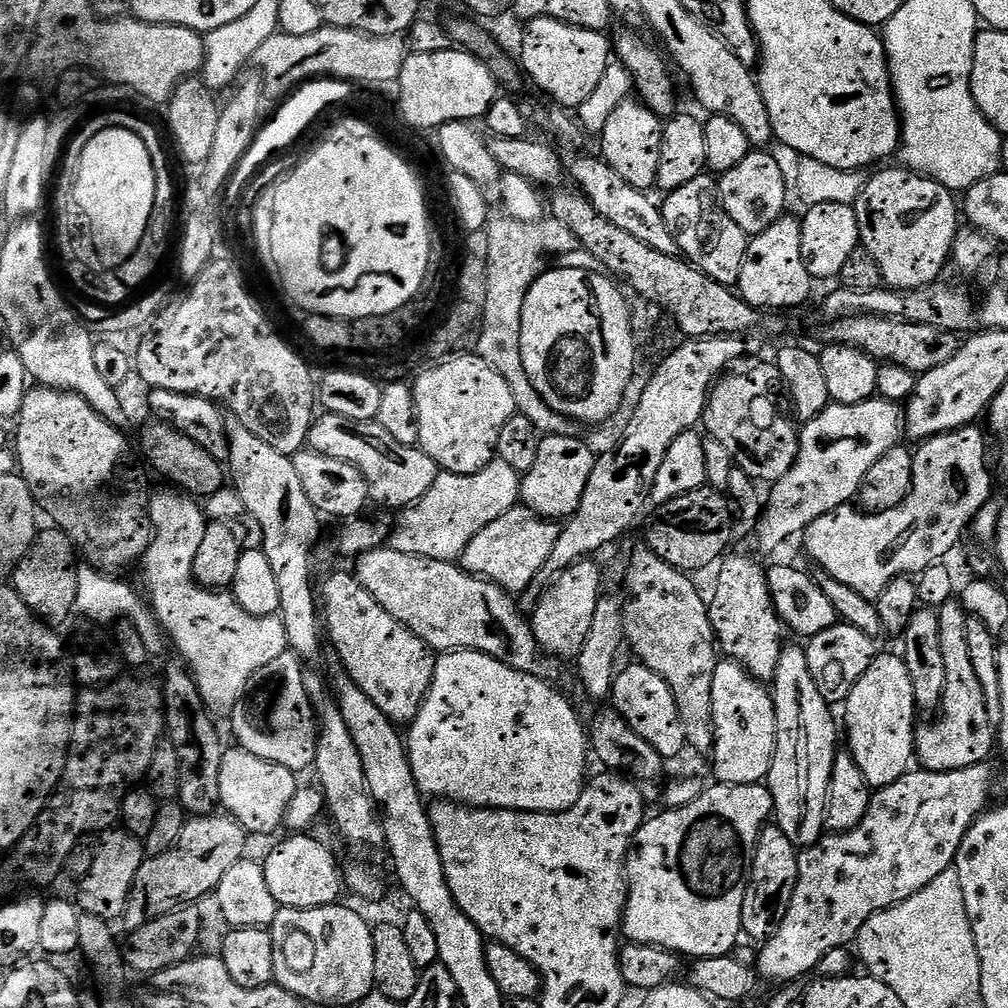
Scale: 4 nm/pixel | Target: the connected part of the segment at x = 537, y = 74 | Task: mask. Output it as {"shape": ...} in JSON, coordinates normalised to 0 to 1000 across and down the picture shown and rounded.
{"shape":[[[530,18],[519,25],[520,37],[516,40],[516,56],[514,63],[519,74],[532,82],[536,91],[541,91],[546,98],[560,109],[574,109],[577,101],[585,97],[585,92],[593,86],[597,73],[601,73],[603,64],[609,56],[609,48],[598,32],[581,30],[573,26],[565,26],[562,22],[554,22],[550,18]]]}

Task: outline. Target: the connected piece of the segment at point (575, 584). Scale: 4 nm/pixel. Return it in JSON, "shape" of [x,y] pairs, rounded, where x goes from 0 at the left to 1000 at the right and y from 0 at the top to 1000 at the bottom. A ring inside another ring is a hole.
{"shape":[[[590,555],[575,556],[565,562],[545,583],[540,584],[532,604],[526,609],[528,628],[536,646],[553,656],[566,656],[577,645],[585,621],[589,621],[589,601],[593,601],[597,590],[595,563]],[[553,651],[553,652],[552,652]]]}

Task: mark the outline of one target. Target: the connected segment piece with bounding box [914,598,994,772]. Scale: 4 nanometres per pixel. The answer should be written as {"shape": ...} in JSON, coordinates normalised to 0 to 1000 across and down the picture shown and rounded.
{"shape":[[[948,593],[931,605],[931,630],[935,633],[935,654],[938,660],[938,685],[935,685],[929,718],[914,717],[909,724],[907,750],[911,758],[913,754],[912,761],[918,766],[941,766],[975,758],[986,743],[986,720],[982,716],[982,708],[978,708],[978,692],[974,689],[974,680],[970,677],[958,638],[961,614]]]}

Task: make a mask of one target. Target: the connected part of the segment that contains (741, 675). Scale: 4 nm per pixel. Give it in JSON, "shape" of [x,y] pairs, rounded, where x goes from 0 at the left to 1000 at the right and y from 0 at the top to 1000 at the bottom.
{"shape":[[[721,653],[708,665],[708,740],[704,757],[716,778],[753,778],[761,775],[770,743],[770,705],[765,686],[742,666]]]}

